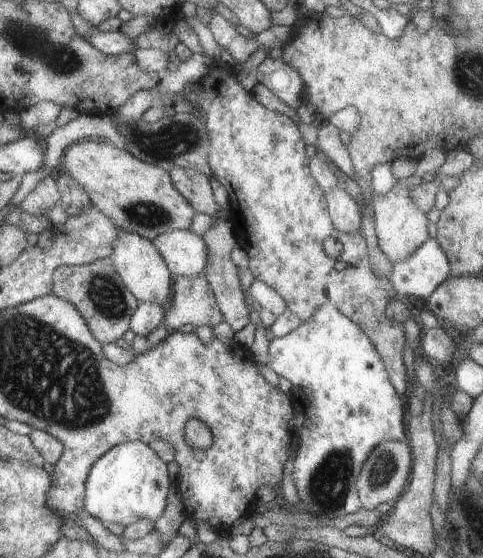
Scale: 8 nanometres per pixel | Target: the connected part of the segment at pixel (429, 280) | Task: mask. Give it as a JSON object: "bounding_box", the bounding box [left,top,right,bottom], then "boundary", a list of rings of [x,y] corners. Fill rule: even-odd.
{"bounding_box":[390,237,451,304],"boundary":[[[430,237],[406,260],[392,262],[390,282],[398,297],[415,304],[427,299],[451,272],[446,252],[435,238]]]}

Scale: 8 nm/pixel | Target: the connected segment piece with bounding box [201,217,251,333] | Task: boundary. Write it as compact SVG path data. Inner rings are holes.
M214 217L212 228L208 232L204 232L201 237L204 239L208 251L208 260L203 274L214 292L218 308L220 308L224 320L230 324L235 333L239 332L246 324L251 322L251 313L246 306L245 293L239 280L239 268L232 260L232 248L240 244L236 236L234 223L230 219L224 220L221 217Z

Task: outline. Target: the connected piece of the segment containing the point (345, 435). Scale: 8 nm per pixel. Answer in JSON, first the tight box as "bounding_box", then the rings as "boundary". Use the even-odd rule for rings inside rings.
{"bounding_box":[268,304,408,522],"boundary":[[[327,304],[316,308],[312,318],[302,322],[294,332],[284,337],[274,337],[270,341],[268,358],[270,370],[284,376],[292,384],[287,394],[294,406],[292,426],[298,452],[295,454],[293,478],[299,502],[289,507],[298,514],[312,514],[317,518],[315,522],[326,522],[358,512],[362,504],[356,481],[372,450],[389,440],[405,443],[408,440],[408,397],[398,394],[392,386],[381,356],[368,336],[342,312]]]}

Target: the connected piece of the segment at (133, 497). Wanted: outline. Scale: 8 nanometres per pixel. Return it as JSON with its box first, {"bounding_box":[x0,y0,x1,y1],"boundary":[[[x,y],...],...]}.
{"bounding_box":[84,441,170,527],"boundary":[[[128,441],[114,446],[92,466],[88,474],[84,490],[85,511],[105,524],[118,522],[127,527],[144,518],[156,524],[167,506],[170,480],[166,465],[146,443]]]}

